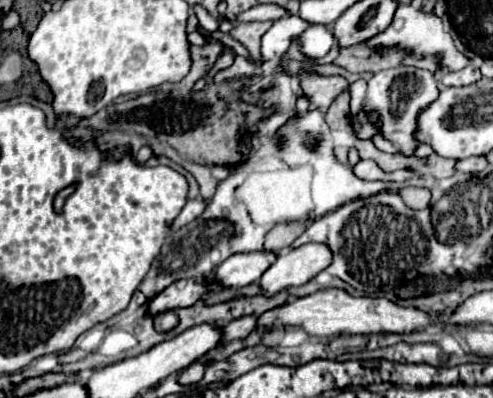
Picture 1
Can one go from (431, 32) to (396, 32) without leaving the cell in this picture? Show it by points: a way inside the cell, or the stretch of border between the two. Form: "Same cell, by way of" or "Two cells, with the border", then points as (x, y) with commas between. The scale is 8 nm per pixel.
Same cell, by way of (414, 33)

